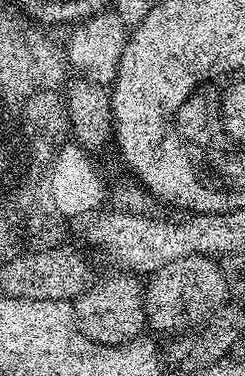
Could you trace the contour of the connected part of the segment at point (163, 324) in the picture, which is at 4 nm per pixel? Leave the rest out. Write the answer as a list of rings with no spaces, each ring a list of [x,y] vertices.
[[[201,255],[176,259],[149,274],[146,286],[146,324],[165,335],[177,335],[197,325],[228,301],[226,280],[217,260]]]

